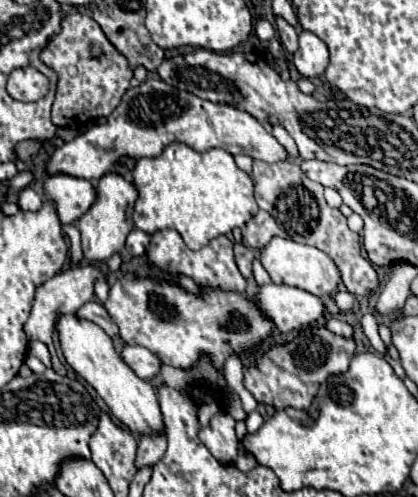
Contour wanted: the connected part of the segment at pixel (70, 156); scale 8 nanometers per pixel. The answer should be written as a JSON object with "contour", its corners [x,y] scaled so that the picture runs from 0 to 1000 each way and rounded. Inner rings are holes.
{"contour":[[[354,157],[330,177],[306,177],[278,225],[268,225],[249,249],[220,254],[201,270],[144,294],[124,310],[108,348],[144,346],[182,358],[234,362],[268,338],[282,314],[383,314],[392,294],[407,286],[440,286],[474,306],[531,298],[550,310],[593,310],[632,326],[670,326],[689,318],[684,298],[608,233],[593,233],[593,225],[574,225],[550,209],[483,201],[445,181],[397,169],[383,157]]]}

